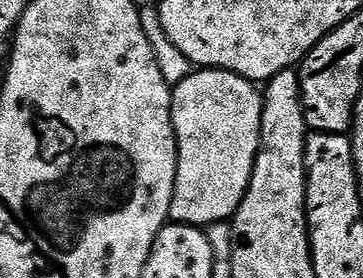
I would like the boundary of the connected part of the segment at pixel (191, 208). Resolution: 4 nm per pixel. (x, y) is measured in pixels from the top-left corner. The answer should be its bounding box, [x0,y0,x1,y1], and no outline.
[171,70,263,226]

